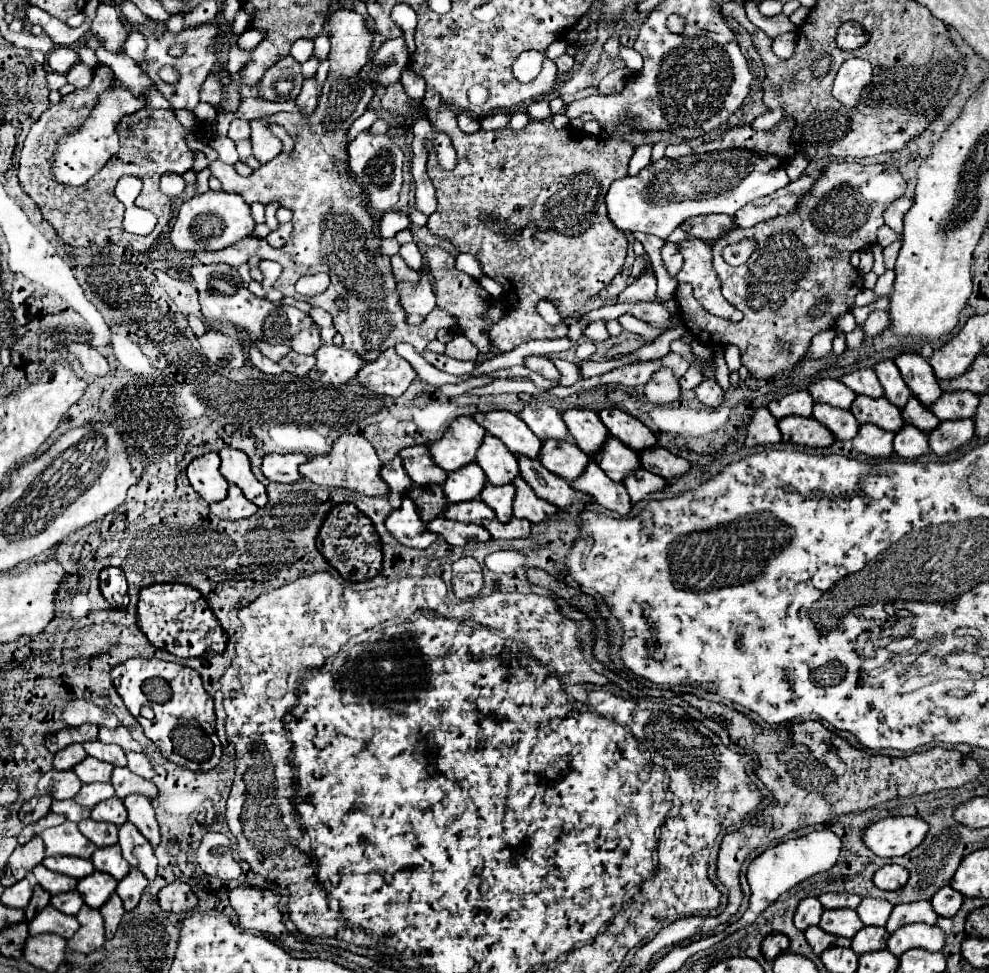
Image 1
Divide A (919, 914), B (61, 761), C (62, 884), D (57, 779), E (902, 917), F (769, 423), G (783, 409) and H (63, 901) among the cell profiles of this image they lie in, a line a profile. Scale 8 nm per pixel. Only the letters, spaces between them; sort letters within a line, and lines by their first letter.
A E
B
C
D
F
G
H

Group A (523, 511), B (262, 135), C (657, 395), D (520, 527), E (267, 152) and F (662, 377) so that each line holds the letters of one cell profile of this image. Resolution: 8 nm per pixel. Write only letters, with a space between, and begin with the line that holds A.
A
B E
C F
D

